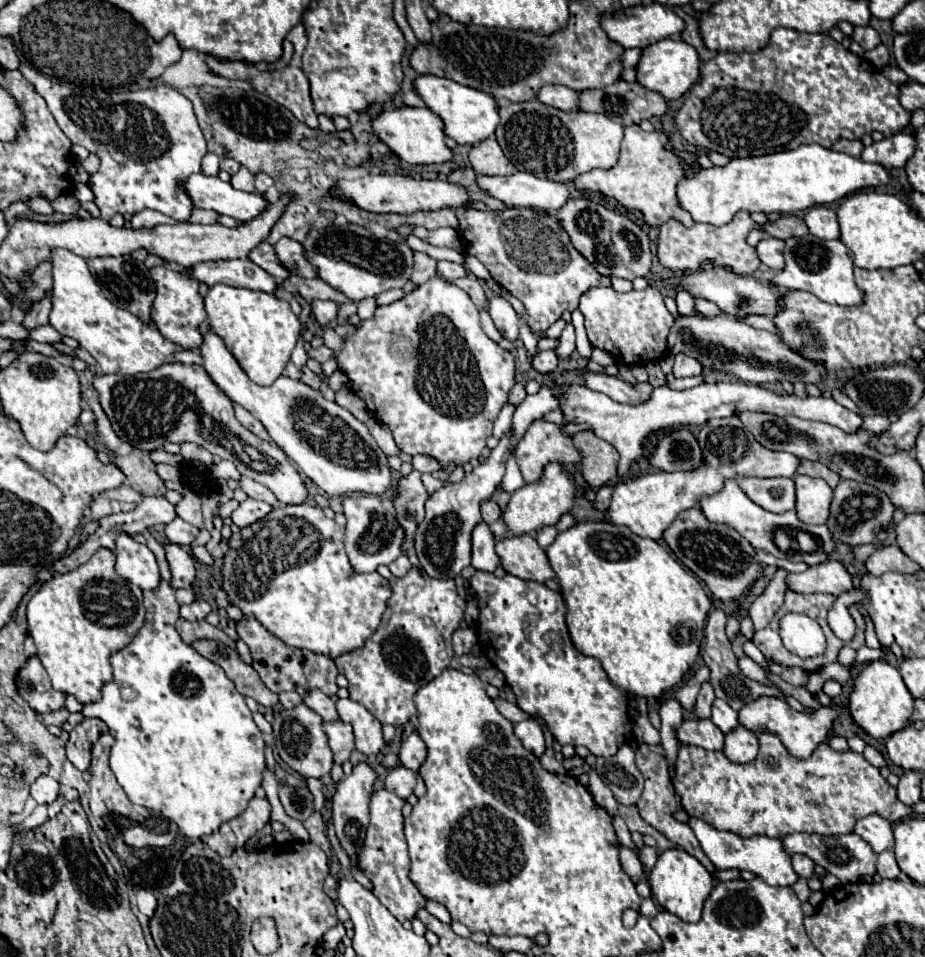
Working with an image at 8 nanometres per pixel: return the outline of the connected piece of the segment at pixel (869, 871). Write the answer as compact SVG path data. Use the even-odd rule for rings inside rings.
M794 833L784 839L784 849L794 855L802 853L808 855L816 865L824 867L828 873L836 875L842 883L856 883L862 875L874 875L876 873L876 859L878 855L874 849L856 833L836 835L836 837L824 837L824 835L808 835L808 833Z

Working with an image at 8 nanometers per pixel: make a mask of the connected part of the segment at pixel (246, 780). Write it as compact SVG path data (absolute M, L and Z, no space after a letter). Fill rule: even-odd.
M160 579L160 585L156 589L150 589L150 591L144 591L144 607L148 609L146 611L146 623L144 623L144 629L140 629L140 633L132 639L130 645L126 645L124 649L120 649L118 653L112 655L110 663L112 663L112 669L114 669L114 679L110 683L106 683L102 687L102 697L94 703L88 703L84 705L82 709L82 715L84 717L98 717L102 719L110 733L114 735L116 743L112 747L112 753L110 753L110 767L118 779L118 783L124 787L128 799L136 805L142 805L146 809L152 809L152 811L158 811L162 813L164 817L168 817L170 821L174 821L180 829L182 835L186 837L204 837L204 835L212 835L214 831L218 831L218 827L224 823L224 821L230 821L232 817L240 815L246 807L248 807L248 801L254 797L256 789L260 787L260 781L262 781L262 769L266 765L264 761L264 739L262 739L262 733L260 729L256 727L256 723L252 721L252 713L250 709L246 707L244 703L244 697L236 691L234 683L226 677L224 669L218 667L216 663L208 661L206 657L200 657L190 645L186 645L180 635L176 633L174 629L174 623L178 621L178 603L176 603L176 597L174 597L174 589L170 587L168 581ZM124 687L130 687L136 697L134 699L122 699L122 689Z

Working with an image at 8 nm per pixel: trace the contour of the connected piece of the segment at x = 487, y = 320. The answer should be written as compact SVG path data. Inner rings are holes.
M482 309L480 311L480 317L482 317L482 329L484 329L484 333L492 339L492 341L500 341L502 339L502 333L496 329L496 325L494 325L494 321L492 321L492 317L490 317L490 313L486 311L486 309Z

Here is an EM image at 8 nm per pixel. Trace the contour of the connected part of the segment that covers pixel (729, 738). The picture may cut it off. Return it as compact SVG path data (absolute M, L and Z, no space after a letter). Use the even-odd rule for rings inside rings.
M736 727L732 733L726 735L726 743L724 743L724 755L736 763L748 763L758 755L760 743L758 743L758 735L746 727Z

